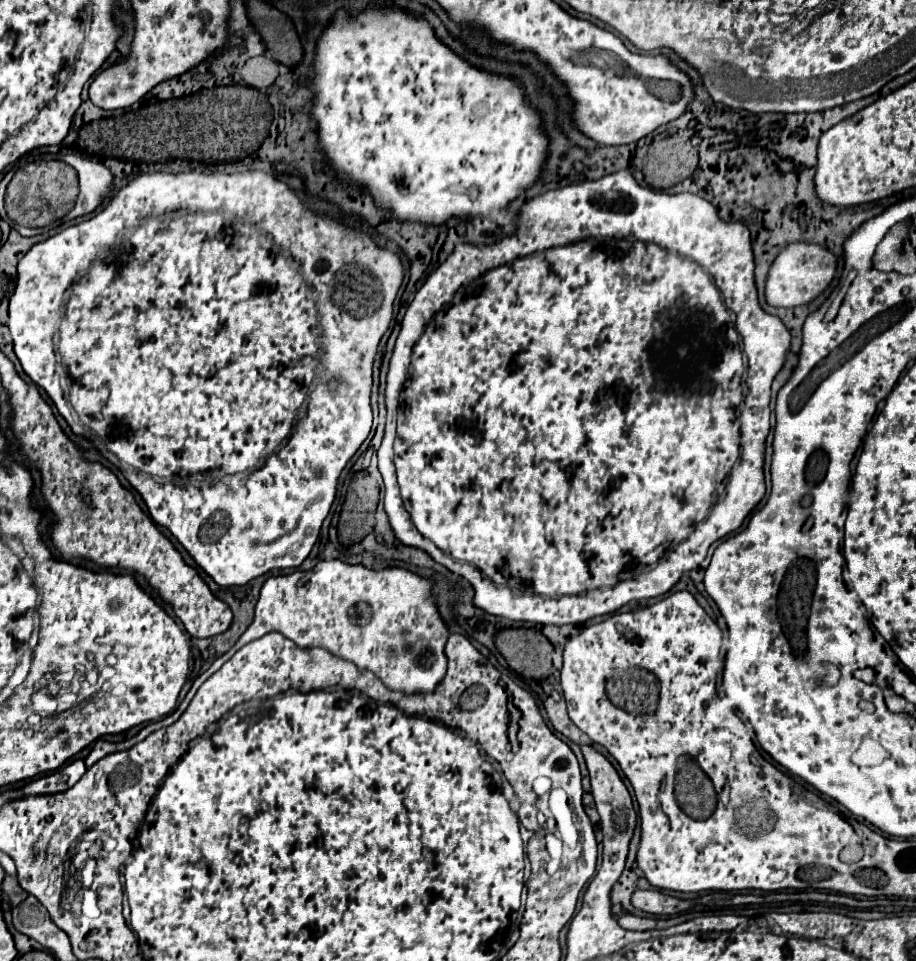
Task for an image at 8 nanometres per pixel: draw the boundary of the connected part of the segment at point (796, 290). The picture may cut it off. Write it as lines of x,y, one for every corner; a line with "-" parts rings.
790,242
774,260
768,282
766,282
766,300
772,306
794,308
814,300
834,278
836,256
826,248
812,242

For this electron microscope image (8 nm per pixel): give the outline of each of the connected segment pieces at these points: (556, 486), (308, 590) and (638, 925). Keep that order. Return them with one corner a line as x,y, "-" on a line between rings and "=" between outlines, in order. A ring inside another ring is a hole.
620,170
620,172
614,172
614,174
608,174
608,176
604,176
604,178
600,178
600,180
594,180
594,182
582,182
582,184
570,184
570,186
564,186
564,188
558,188
558,190
550,190
550,192
546,192
546,194
542,194
542,196
536,196
534,200
530,200
526,206
524,206
524,210
522,210
524,214
522,214
522,220
520,220
520,226
518,226
518,230
516,230
516,234
512,236
512,238
504,238
502,242
498,242
498,244
494,244
494,246
472,246
472,244
460,244
460,246
456,246
456,250
448,256
448,260
444,262
444,264
440,264
438,266
438,270
434,270
430,276
428,276
428,280
424,282
424,286
416,292
416,296
414,296
414,300
412,300
412,304
408,306
408,310
406,310
406,314
404,314
404,320
402,320
402,330
400,330
400,334
398,334
398,340
396,340
396,346
394,346
394,354
392,354
392,358
390,358
390,370
388,370
388,376
386,376
386,408
388,408
388,418
386,418
386,432
384,432
384,440
382,440
382,446
378,448
378,468
380,468
380,474
382,474
382,478
384,478
384,486
386,486
386,496
384,496
384,506
386,506
386,512
388,512
388,518
390,518
390,526
392,526
392,530
394,530
394,534
396,534
396,538
402,542
402,544
406,544
406,546
414,546
414,548
422,548
422,550
426,550
438,564
442,564
442,566
446,566
448,570
452,570
452,572
456,572
456,574
460,574
462,578
466,578
472,586
474,586
474,590
476,590
476,596
474,596
474,604
478,606
478,608
482,608
484,612
488,612
488,614
494,614
494,616
504,616
504,618
510,618
510,620
520,620
520,622
534,622
534,624
558,624
558,626
562,626
562,624
582,624
582,622
586,622
586,620
590,620
590,618
596,618
596,616
602,616
602,614
612,614
612,612
616,612
620,606
624,606
624,604
628,604
630,600
648,600
650,598
656,598
656,596
662,596
662,594
666,594
678,580
680,580
680,576
684,574
684,572
690,572
690,570
694,570
694,568
698,568
700,566
700,562
706,558
706,552
708,552
708,548
716,542
716,540
720,540
720,538
724,538
724,536
728,536
730,532
734,532
734,530
738,530
740,526
742,526
742,522
744,522
744,518
754,510
754,506
764,498
764,494
766,494
766,482
764,482
764,452
766,452
766,436
768,436
768,432
770,432
770,384
772,384
772,380
774,380
774,376
778,374
778,370
782,368
782,364
784,364
784,358
786,358
786,352
788,352
788,348
790,348
790,332
788,332
788,328
784,326
784,322
778,318
778,316
772,316
772,314
768,314
766,310
762,310
762,306
760,306
760,300
758,300
758,290
756,290
756,282
754,282
754,254
752,254
752,242
750,242
750,232
748,232
748,228
744,226
744,224
740,224
740,222
722,222
720,218
718,218
718,214
716,214
716,210
714,210
714,206
710,204
710,202
706,202
704,198
700,198
700,196
694,196
694,194
688,194
688,192
684,192
684,194
665,194
660,192
652,191
649,188
645,188
642,186
638,186
638,182
632,178
632,174
630,172
626,172
626,170
-
466,282
472,282
472,284
468,284
462,292
458,292
458,288
460,286
464,286
-
726,308
730,308
734,314
736,314
736,328
734,328
734,320
732,320
732,316
728,314
728,310
-
738,332
740,332
740,336
742,336
742,340
744,340
744,354
746,354
746,358
748,358
748,378
746,378
746,382
748,382
748,392
746,392
746,396
744,396
744,408
742,408
742,452
740,452
740,424
738,424
738,414
736,414
736,410
738,410
738,404
740,404
740,400
742,400
742,388
740,388
740,382
742,382
742,372
744,372
744,360
742,360
742,350
740,350
740,344
738,344
-
700,360
704,360
702,362
702,368
706,368
706,372
708,372
708,384
706,384
706,380
704,380
704,386
702,386
702,390
698,390
696,394
692,394
692,380
696,380
696,364
700,364
-
398,398
400,398
400,416
398,416
398,434
396,434
396,412
398,412
=
336,558
320,560
308,572
296,570
294,574
288,574
288,576
270,576
260,590
260,598
256,604
256,616
252,624
246,628
246,632
238,638
238,642
228,652
217,658
208,670
194,679
178,709
162,721
147,724
135,736
121,742
98,740
94,748
90,750
90,754
86,756
86,766
90,768
94,762
98,762
100,758
112,752
128,750
152,732
176,722
188,707
198,688
214,672
218,671
236,650
240,650
244,644
256,638
262,638
268,632
280,632
304,650
324,648
332,656
354,662
358,670
372,672
390,690
402,692
406,696
434,692
440,680
444,680
444,672
448,668
444,644
450,636
450,628
438,612
434,584
436,582
432,578
424,578
404,568
390,566
383,570
373,570
360,564
345,564
-
357,601
360,604
360,610
366,608
366,616
370,618
370,622
364,624
364,618
360,618
360,614
356,614
354,618
352,606
=
632,914
618,918
618,924
626,930
652,930
652,928
656,928
656,920
640,918
640,916
632,916

